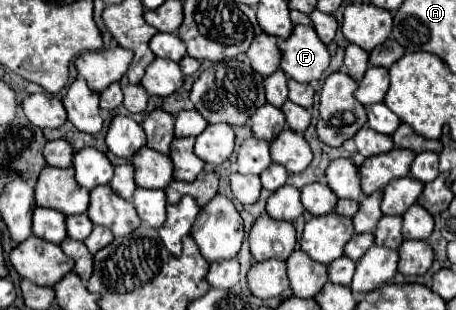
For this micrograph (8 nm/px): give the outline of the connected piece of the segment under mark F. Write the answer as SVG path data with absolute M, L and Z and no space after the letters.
M296 24L290 38L280 40L278 48L284 54L280 68L296 82L320 80L330 64L330 52L312 26Z

